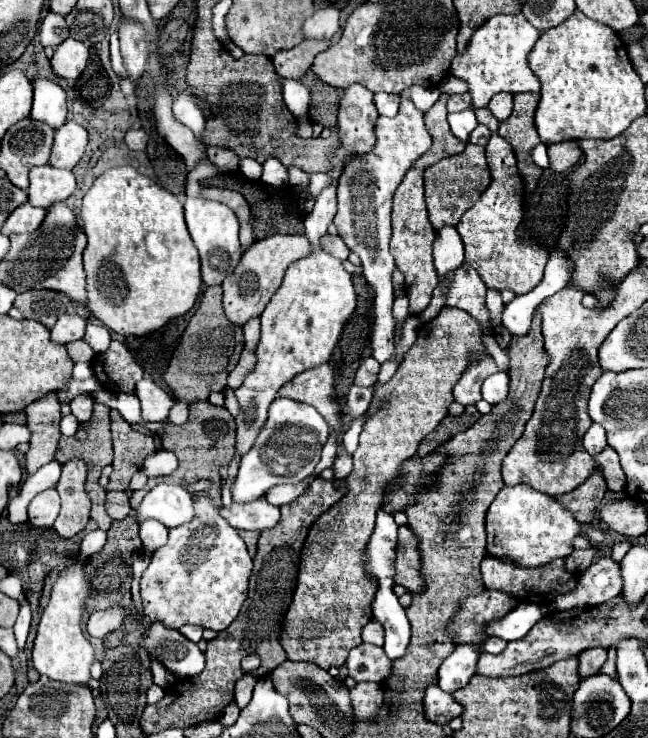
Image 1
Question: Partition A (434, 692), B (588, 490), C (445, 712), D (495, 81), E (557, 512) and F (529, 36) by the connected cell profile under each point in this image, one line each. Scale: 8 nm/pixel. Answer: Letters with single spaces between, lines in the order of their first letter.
A C
B
D F
E

